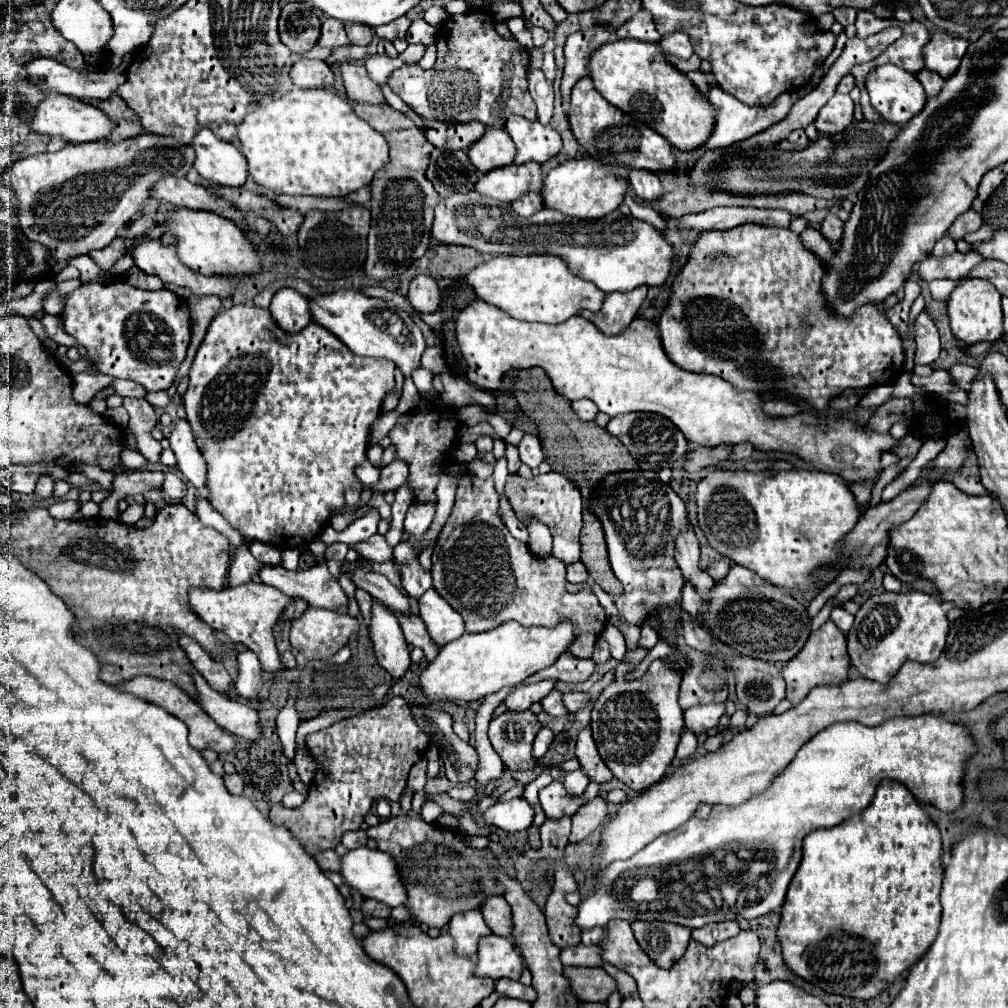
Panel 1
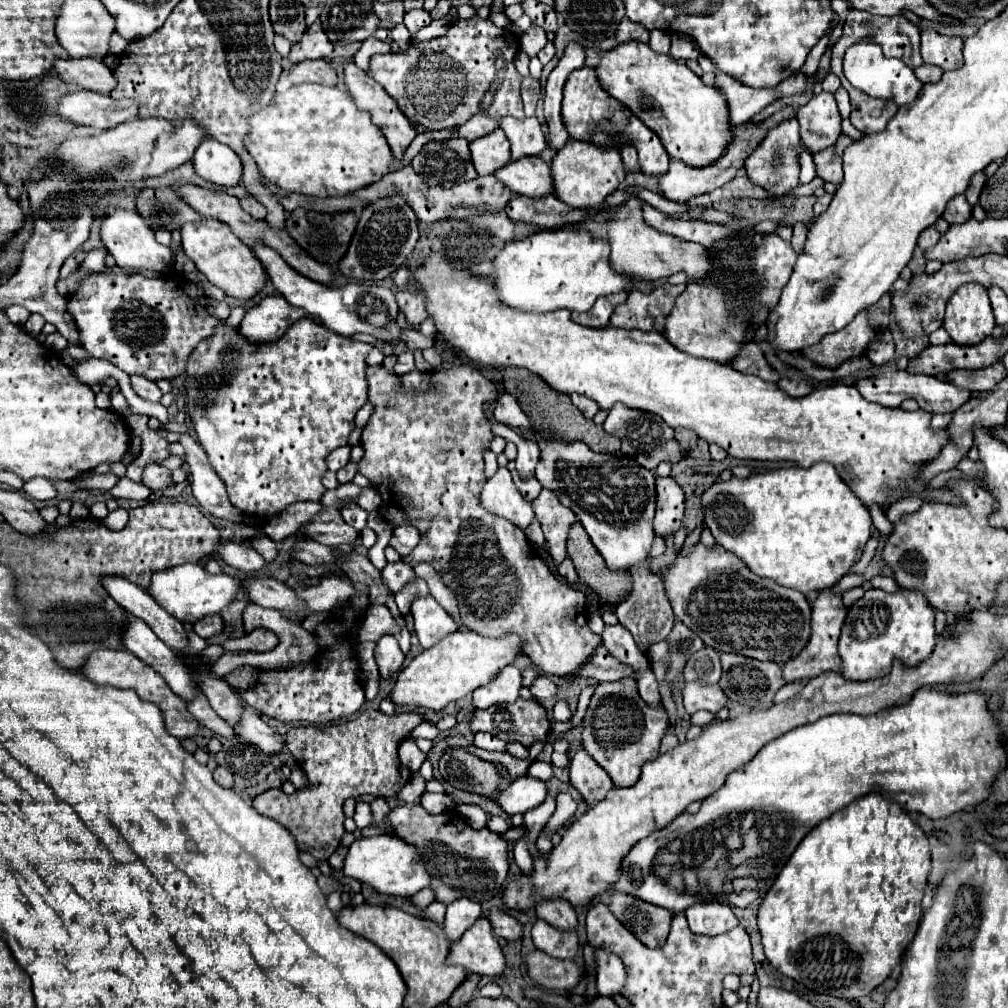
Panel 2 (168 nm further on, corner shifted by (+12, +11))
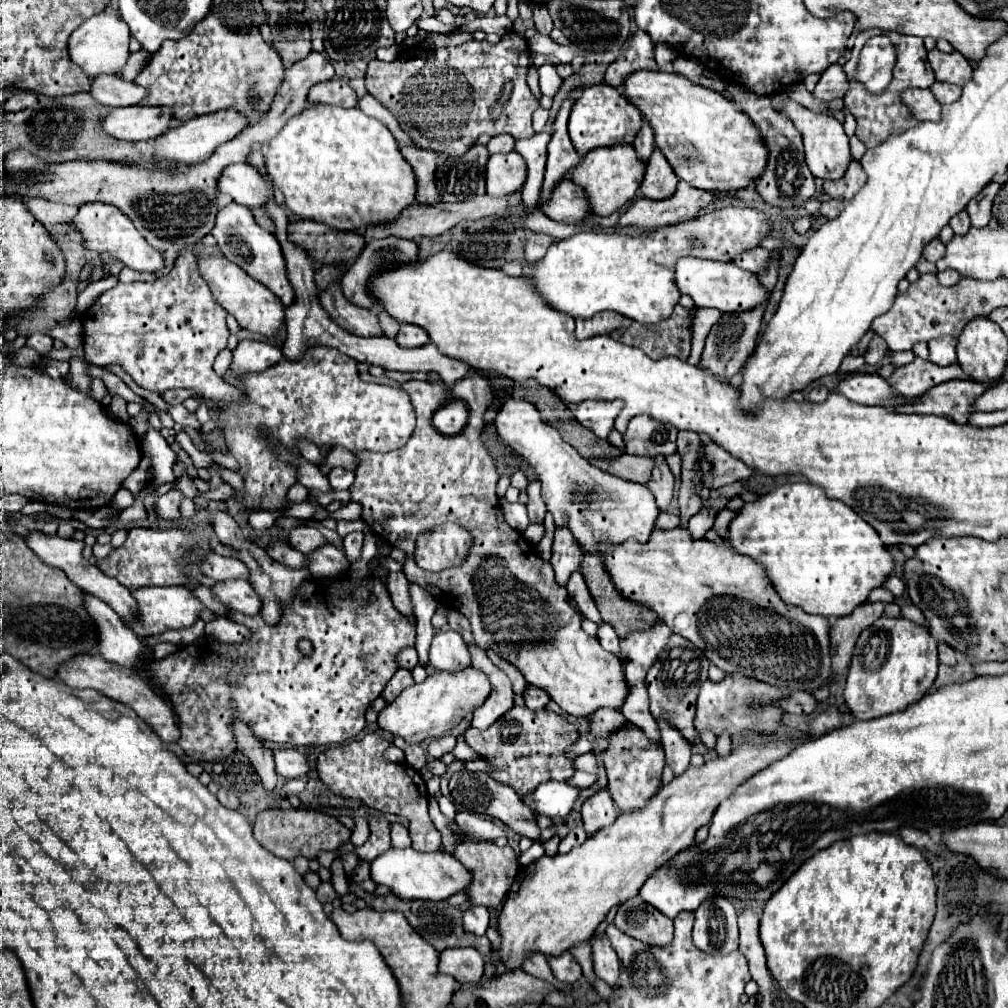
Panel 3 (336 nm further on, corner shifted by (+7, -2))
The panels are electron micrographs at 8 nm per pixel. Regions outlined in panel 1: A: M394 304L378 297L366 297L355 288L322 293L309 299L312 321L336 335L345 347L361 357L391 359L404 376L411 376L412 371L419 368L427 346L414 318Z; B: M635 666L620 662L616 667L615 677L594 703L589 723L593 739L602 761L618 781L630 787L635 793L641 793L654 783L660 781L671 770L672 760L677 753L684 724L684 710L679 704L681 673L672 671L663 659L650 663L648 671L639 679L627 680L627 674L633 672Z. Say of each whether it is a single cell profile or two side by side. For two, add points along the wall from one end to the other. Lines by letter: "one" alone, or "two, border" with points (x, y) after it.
A: one
B: one

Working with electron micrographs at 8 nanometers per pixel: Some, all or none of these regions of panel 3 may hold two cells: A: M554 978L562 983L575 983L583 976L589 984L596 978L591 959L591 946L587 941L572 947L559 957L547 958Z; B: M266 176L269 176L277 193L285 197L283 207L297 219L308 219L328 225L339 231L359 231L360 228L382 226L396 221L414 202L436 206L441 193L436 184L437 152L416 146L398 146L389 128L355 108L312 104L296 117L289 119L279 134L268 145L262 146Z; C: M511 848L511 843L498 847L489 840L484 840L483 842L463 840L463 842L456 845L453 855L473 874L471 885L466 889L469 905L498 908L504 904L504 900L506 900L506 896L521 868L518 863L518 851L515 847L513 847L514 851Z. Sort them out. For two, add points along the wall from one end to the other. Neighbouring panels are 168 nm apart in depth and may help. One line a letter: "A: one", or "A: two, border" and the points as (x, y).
A: two, border (570, 951), (580, 966), (582, 975)
B: two, border (400, 146), (400, 152), (412, 166), (416, 176), (416, 201)
C: one

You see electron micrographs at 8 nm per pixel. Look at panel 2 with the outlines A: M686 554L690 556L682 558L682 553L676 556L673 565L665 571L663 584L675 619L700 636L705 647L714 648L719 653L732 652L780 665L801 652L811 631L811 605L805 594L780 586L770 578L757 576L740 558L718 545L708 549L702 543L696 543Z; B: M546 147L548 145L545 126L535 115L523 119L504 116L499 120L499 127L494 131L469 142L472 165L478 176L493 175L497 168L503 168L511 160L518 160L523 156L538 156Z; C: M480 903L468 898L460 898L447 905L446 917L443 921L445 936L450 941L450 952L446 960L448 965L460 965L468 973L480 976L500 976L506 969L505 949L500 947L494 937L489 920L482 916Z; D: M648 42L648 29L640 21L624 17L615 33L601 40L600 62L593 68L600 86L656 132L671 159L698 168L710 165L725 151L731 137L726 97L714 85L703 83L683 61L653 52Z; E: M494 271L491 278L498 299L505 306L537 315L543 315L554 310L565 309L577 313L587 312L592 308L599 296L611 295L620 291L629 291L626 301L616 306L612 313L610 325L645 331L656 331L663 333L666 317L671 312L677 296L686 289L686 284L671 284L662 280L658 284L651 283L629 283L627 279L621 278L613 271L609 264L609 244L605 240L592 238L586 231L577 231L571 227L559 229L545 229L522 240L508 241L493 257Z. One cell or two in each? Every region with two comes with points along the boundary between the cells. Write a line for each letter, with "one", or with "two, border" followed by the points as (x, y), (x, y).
A: one
B: two, border (499, 126), (507, 137), (511, 159)
C: two, border (482, 916), (455, 942), (451, 943)
D: two, border (647, 43), (637, 39), (628, 39), (602, 51)
E: two, border (654, 284), (649, 292), (641, 291), (636, 287), (629, 291)

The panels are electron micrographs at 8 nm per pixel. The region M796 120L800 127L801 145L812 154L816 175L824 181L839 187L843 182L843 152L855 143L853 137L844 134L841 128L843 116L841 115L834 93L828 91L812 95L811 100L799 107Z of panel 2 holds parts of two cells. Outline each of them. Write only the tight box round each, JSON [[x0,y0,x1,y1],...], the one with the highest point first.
[[795,91,843,153],[811,133,855,187]]

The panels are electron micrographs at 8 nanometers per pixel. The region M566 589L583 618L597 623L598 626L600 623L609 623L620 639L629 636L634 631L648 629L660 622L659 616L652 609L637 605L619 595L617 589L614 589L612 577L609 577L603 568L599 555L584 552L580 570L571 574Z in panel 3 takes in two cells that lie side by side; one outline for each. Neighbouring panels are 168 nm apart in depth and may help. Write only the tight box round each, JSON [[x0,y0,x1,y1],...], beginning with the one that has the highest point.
[[580,552,660,639],[566,570,604,626]]

